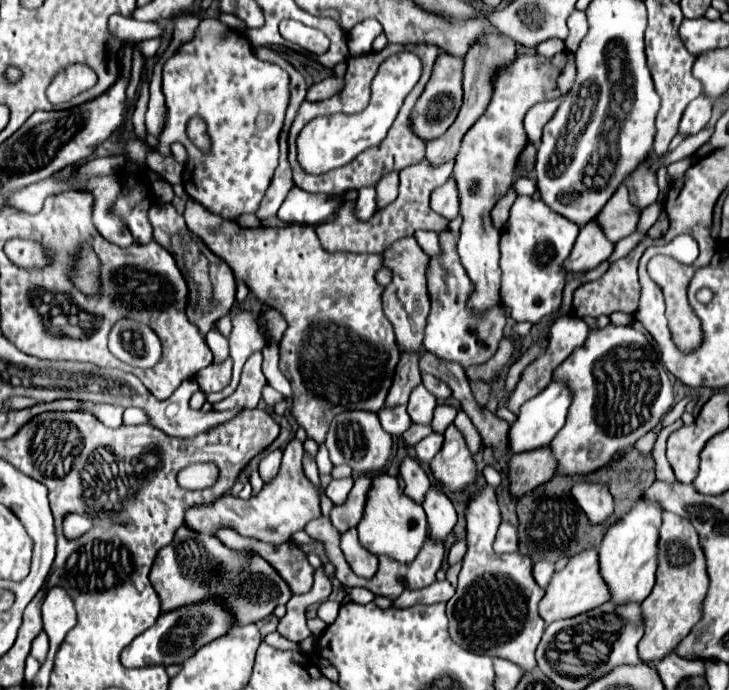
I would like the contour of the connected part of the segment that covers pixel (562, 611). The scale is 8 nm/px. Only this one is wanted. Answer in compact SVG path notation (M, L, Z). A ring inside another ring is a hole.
M585 550L573 556L567 566L553 574L549 586L545 588L545 596L539 602L539 616L543 616L545 624L551 624L555 620L573 618L583 612L589 612L601 604L605 604L611 598L607 592L607 584L603 584L603 578L599 576L599 556L597 550Z

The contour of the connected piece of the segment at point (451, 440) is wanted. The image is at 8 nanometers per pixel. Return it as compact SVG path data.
M451 424L445 430L445 442L439 454L431 460L431 472L435 474L437 482L451 488L459 490L475 482L477 468L473 462L473 456L465 444L465 438L461 432Z

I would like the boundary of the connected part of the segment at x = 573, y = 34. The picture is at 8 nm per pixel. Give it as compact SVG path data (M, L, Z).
M575 10L571 14L571 18L567 20L567 26L569 26L569 36L565 38L565 48L567 50L577 50L579 44L581 44L581 40L587 34L587 18L585 18L585 12Z

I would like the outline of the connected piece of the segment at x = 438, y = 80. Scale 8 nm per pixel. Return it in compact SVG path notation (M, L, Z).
M439 54L433 66L433 74L423 90L423 94L419 96L419 100L415 102L413 110L411 110L411 130L415 136L419 136L423 142L435 140L439 138L457 118L457 112L461 108L461 100L463 100L463 88L461 88L461 70L463 70L463 60L449 56L449 54Z

